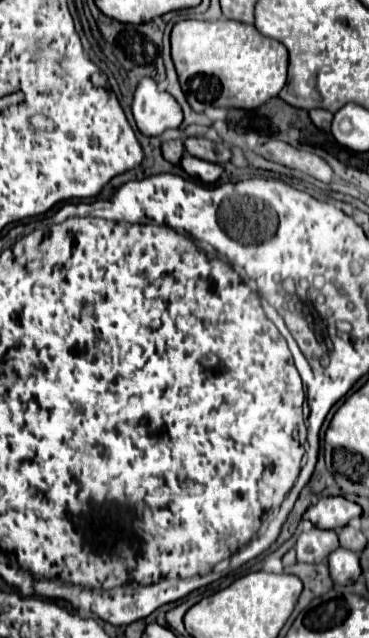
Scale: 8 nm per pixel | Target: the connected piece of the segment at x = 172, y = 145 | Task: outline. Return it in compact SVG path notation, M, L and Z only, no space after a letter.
M171 140L171 142L165 142L161 146L163 150L163 158L169 160L171 164L179 164L183 154L185 154L185 146L183 146L183 140Z

